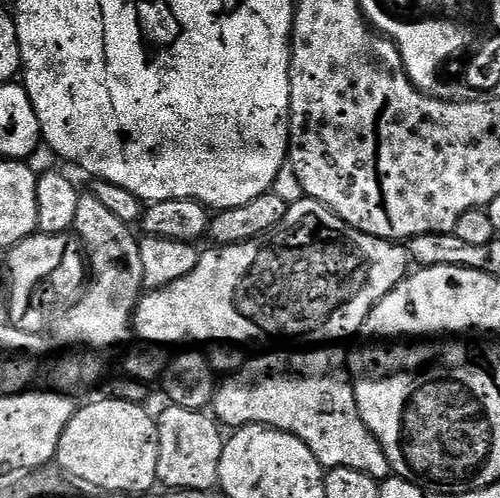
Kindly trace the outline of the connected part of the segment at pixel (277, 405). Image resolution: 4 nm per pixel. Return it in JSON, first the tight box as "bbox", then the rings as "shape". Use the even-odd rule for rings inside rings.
{"bbox":[211,348,391,480],"shape":[[[305,348],[302,354],[289,354],[293,352],[265,352],[262,358],[250,357],[245,365],[235,374],[228,375],[224,379],[225,382],[216,387],[213,391],[213,401],[211,403],[211,414],[214,419],[222,427],[240,428],[243,426],[269,426],[272,430],[282,430],[291,436],[295,436],[299,440],[303,440],[303,444],[307,444],[307,448],[311,448],[311,452],[315,456],[315,460],[319,460],[319,464],[326,470],[331,471],[335,468],[355,468],[355,472],[367,472],[367,476],[378,480],[384,480],[390,477],[391,471],[389,461],[383,452],[383,448],[377,443],[377,437],[367,428],[367,424],[361,419],[361,413],[357,407],[355,400],[355,392],[353,391],[353,380],[347,365],[346,355],[340,354],[339,351],[333,350],[337,348]]]}

